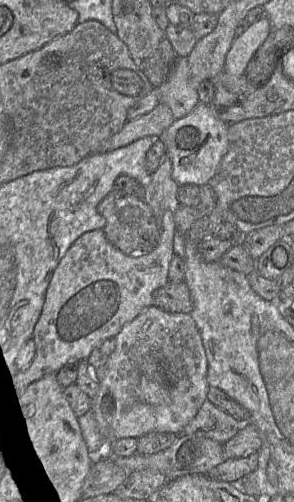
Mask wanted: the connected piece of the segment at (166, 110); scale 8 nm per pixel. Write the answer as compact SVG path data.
M160 102L150 112L128 120L117 133L101 144L98 152L118 149L145 136L160 137L174 120L169 106Z

